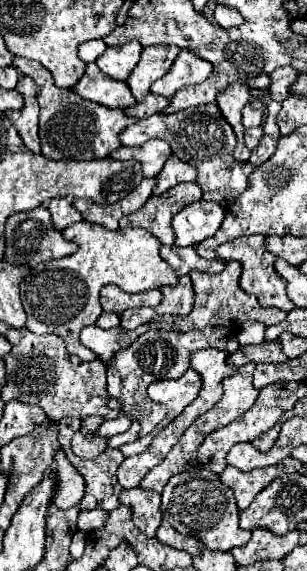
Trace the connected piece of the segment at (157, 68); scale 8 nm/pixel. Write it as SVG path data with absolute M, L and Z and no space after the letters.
M176 45L144 47L140 63L136 65L136 69L132 71L132 75L126 81L130 85L136 101L142 101L142 97L150 91L150 85L170 71L178 53L180 53L180 49Z

